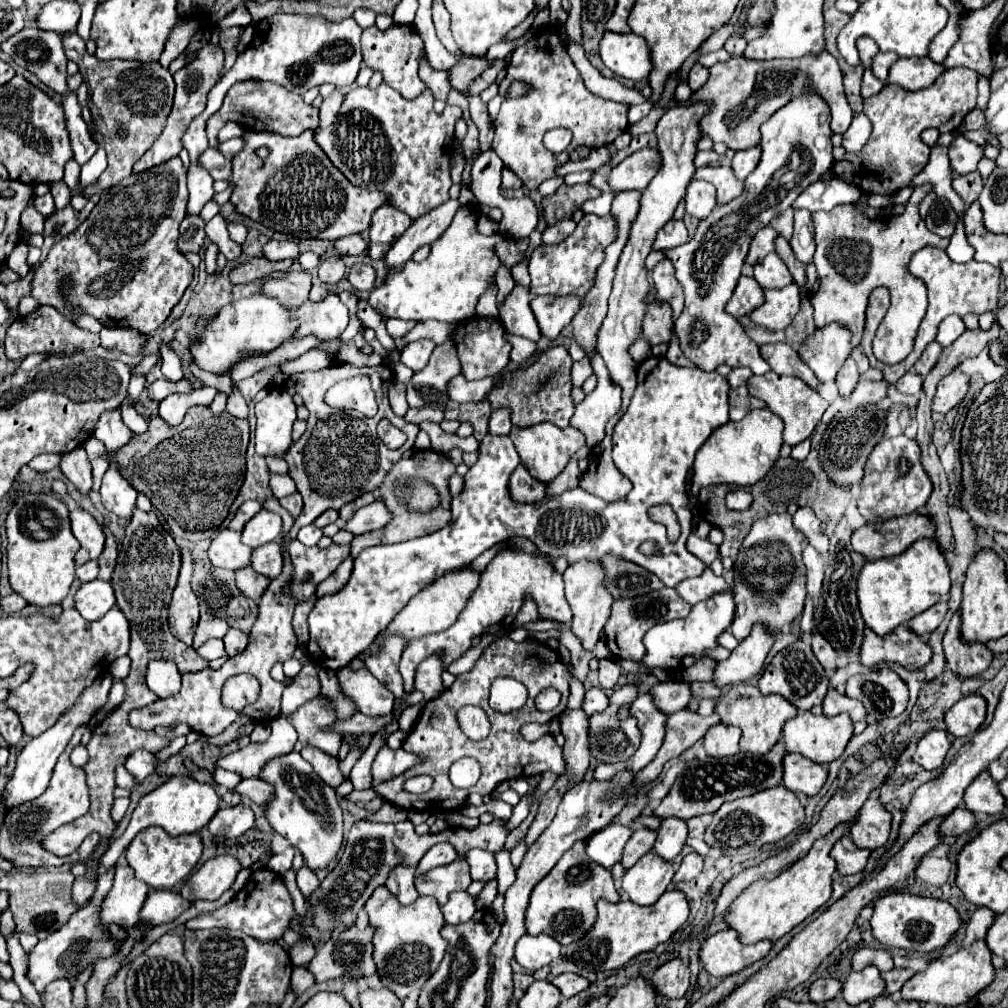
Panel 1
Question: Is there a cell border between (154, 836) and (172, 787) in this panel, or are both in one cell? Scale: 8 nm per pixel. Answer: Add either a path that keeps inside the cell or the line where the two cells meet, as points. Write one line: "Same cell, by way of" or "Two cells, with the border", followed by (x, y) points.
Two cells, with the border (125, 852), (132, 839), (140, 831), (151, 826), (162, 827), (172, 837), (199, 832)

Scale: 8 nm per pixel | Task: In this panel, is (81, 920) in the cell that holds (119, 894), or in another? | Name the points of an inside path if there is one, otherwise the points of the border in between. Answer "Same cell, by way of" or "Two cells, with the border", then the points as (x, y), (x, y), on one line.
Two cells, with the border (114, 869), (113, 885), (102, 903), (100, 917), (104, 923), (117, 923), (125, 927), (125, 930), (129, 930)

